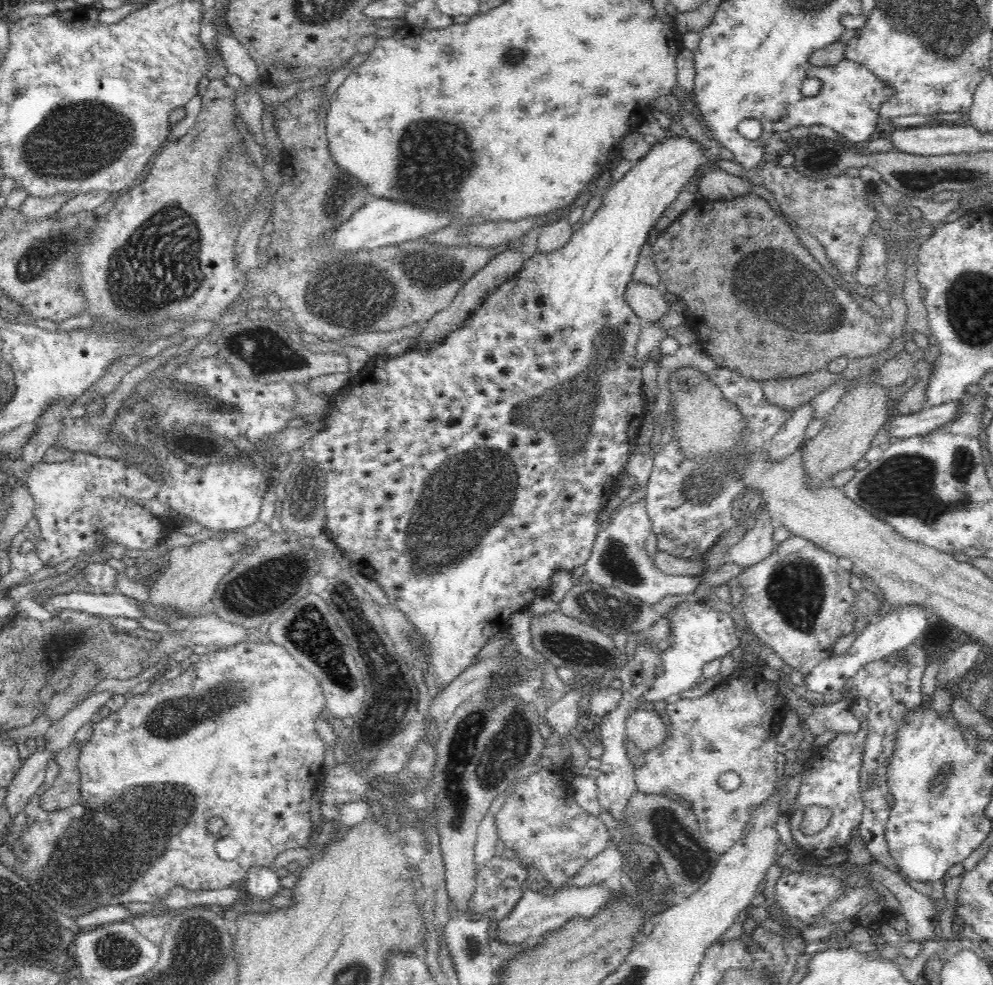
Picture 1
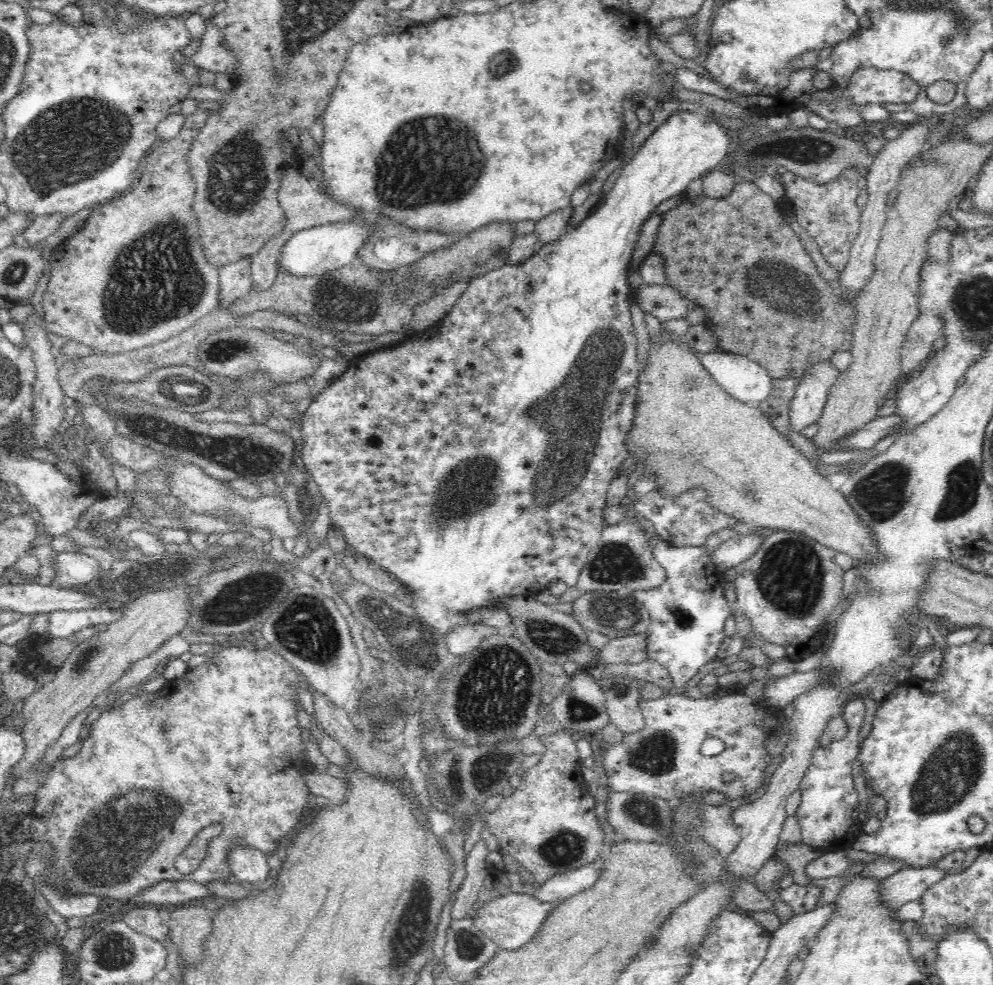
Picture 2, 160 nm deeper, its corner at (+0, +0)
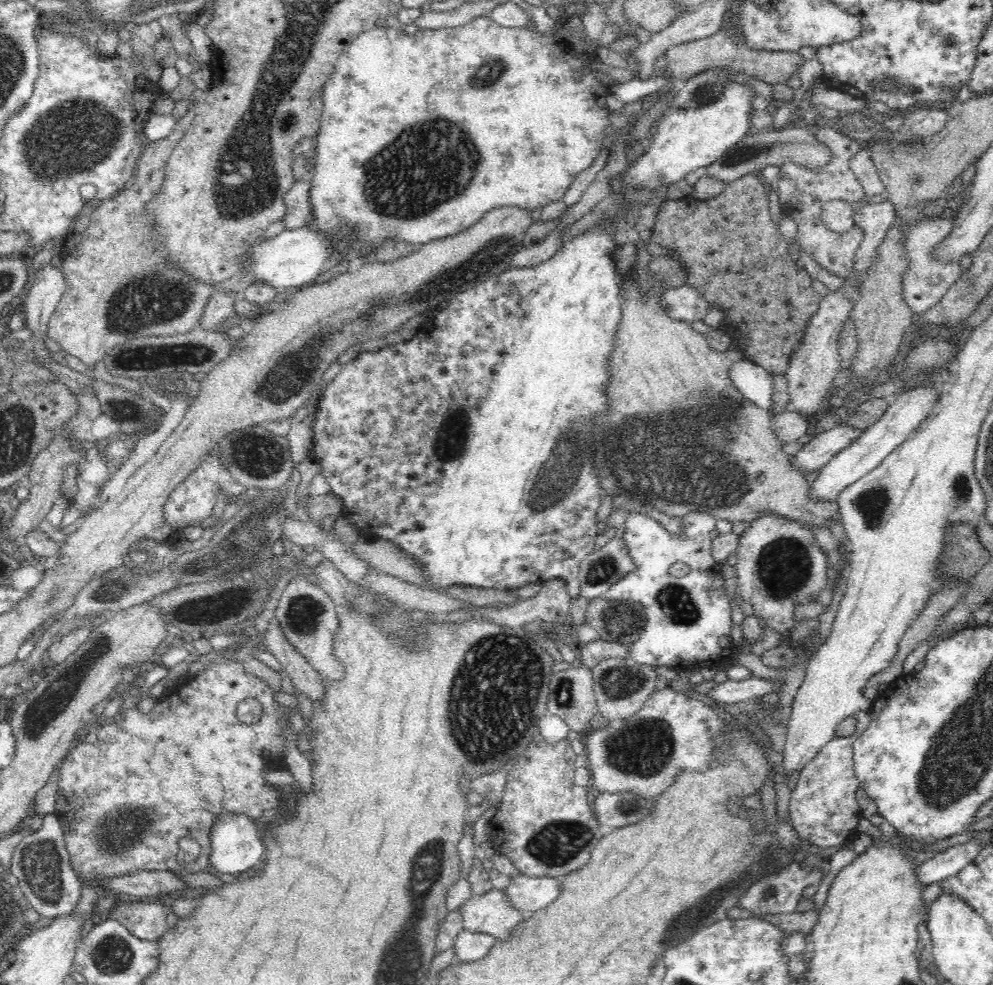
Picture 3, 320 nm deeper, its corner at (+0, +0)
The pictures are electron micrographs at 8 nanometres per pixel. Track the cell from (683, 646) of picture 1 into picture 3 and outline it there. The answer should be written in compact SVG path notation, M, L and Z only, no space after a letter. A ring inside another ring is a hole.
M632 512L630 516L627 516L625 529L623 531L623 541L625 547L630 553L630 556L632 557L632 560L634 561L635 569L632 572L629 572L626 576L623 576L616 584L613 584L608 590L606 590L606 592L603 592L602 596L606 598L606 600L625 599L628 601L634 601L635 603L639 603L644 608L645 615L647 616L644 630L640 633L638 640L636 640L636 642L633 642L629 646L629 656L636 662L653 667L669 666L670 668L674 668L677 670L699 669L703 666L716 667L719 663L724 663L726 661L732 660L738 649L738 647L734 643L732 643L730 636L730 632L732 632L732 610L730 608L731 600L728 597L726 587L724 587L725 581L722 578L722 573L720 573L720 563L717 563L714 560L714 557L711 553L713 539L710 537L710 532L712 532L712 530L716 528L717 518L714 518L714 516L706 514L704 512L694 512L687 514L685 517L681 517L681 519L682 532L678 534L667 531L666 528L664 528L662 524L660 524L660 522L644 513L634 514L634 512ZM674 564L687 564L688 573L682 577L673 576L672 574L670 574L670 568L672 568Z

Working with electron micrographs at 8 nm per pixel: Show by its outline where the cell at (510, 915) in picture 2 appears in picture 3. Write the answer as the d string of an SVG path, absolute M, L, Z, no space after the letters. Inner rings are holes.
M498 889L472 895L459 906L463 928L471 932L486 932L497 940L512 940L511 932L528 917L528 912L511 905Z

